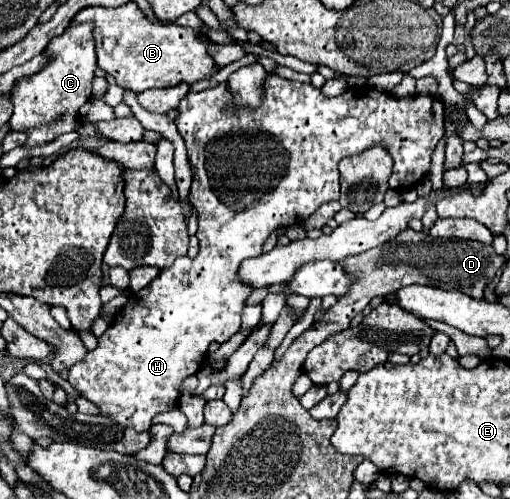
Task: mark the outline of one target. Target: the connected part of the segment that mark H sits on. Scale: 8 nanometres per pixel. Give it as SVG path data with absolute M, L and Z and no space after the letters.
M269 75L267 83L265 83L265 101L263 107L251 111L251 109L243 109L231 113L223 113L223 107L229 107L231 103L231 93L227 91L225 83L219 83L213 89L201 91L201 93L187 93L181 103L179 103L179 117L175 121L181 137L185 139L187 145L187 155L189 155L189 163L193 169L193 185L189 191L189 201L191 205L197 209L199 215L199 229L197 229L197 239L199 239L199 255L195 259L187 256L177 258L171 267L163 269L153 283L149 283L147 287L143 287L141 291L133 293L129 297L129 303L119 311L119 315L115 317L115 321L109 325L109 329L99 337L99 345L95 351L87 353L87 359L83 359L83 363L77 363L69 369L69 383L91 403L95 403L99 407L99 413L113 419L115 423L123 425L123 427L131 427L135 431L147 431L151 427L151 421L155 415L171 411L179 405L179 397L181 397L181 383L199 371L205 355L207 355L207 347L211 341L227 341L231 335L235 335L239 331L241 325L241 309L245 307L245 299L251 295L253 289L249 289L247 285L239 285L237 281L237 267L243 259L247 257L259 257L261 255L261 247L267 241L267 237L277 229L277 227L291 227L299 221L305 221L309 215L313 215L323 203L327 201L339 200L340 197L340 175L338 170L339 161L345 157L353 157L359 155L363 151L367 151L369 147L375 145L383 145L389 155L393 157L393 173L389 177L389 187L391 189L413 189L423 177L429 175L429 165L431 165L431 155L439 143L439 139L445 135L445 107L441 105L441 99L437 97L427 97L427 95L411 95L411 97L393 97L391 93L385 91L377 91L373 87L349 87L343 95L339 97L325 97L319 89L315 89L311 83L299 83L299 81L289 81L277 75Z

